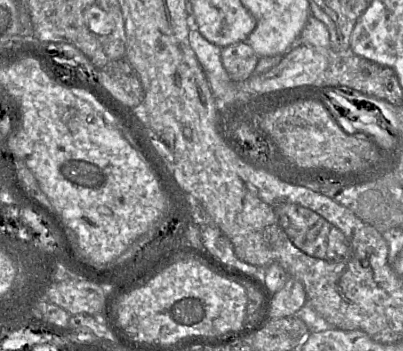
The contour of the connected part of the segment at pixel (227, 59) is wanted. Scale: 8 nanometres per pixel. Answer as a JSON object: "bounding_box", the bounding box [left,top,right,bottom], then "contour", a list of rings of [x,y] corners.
{"bounding_box":[221,41,260,83],"contour":[[[246,41],[221,50],[223,67],[235,83],[248,80],[253,75],[259,59],[260,57]]]}

